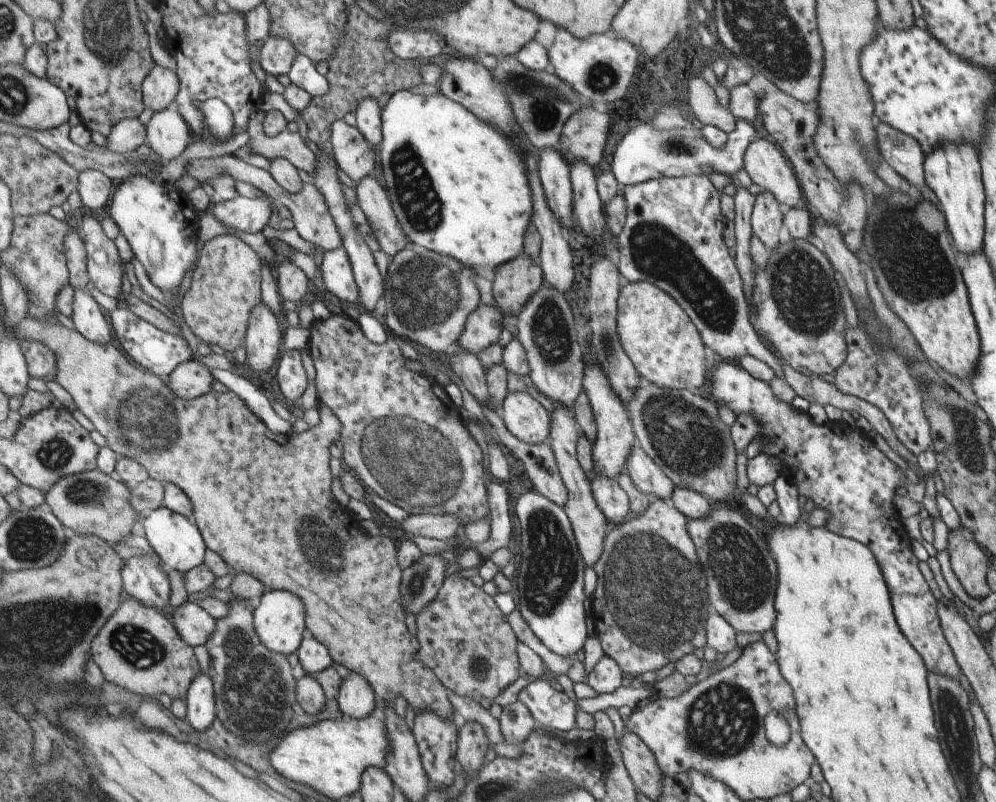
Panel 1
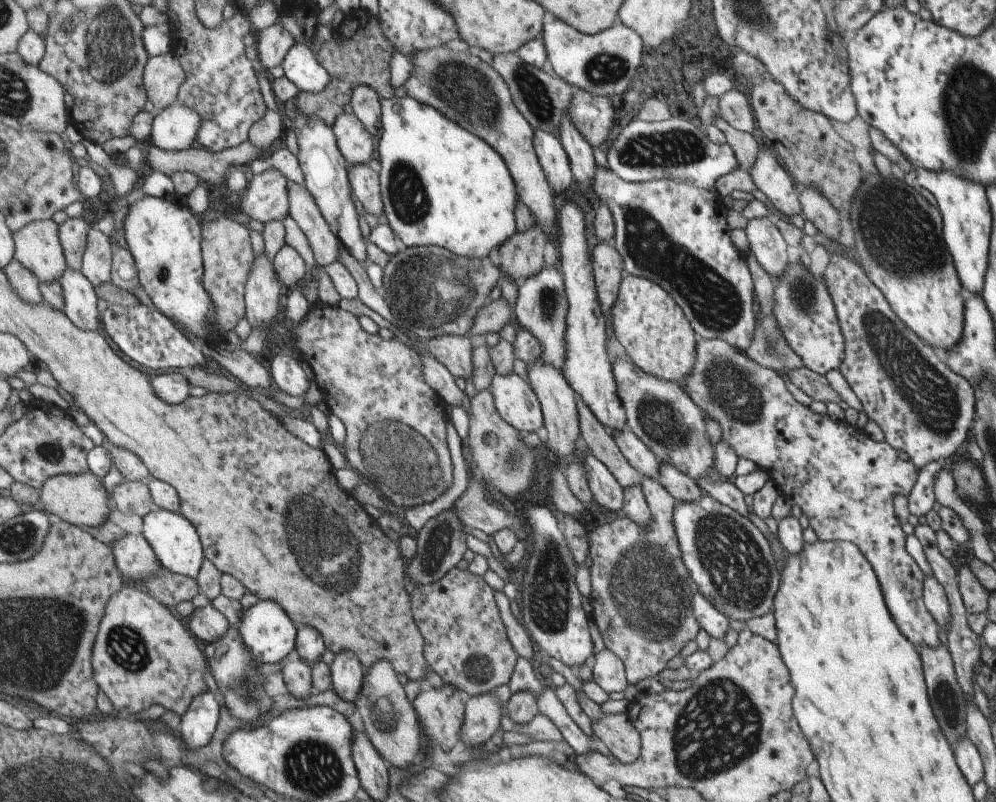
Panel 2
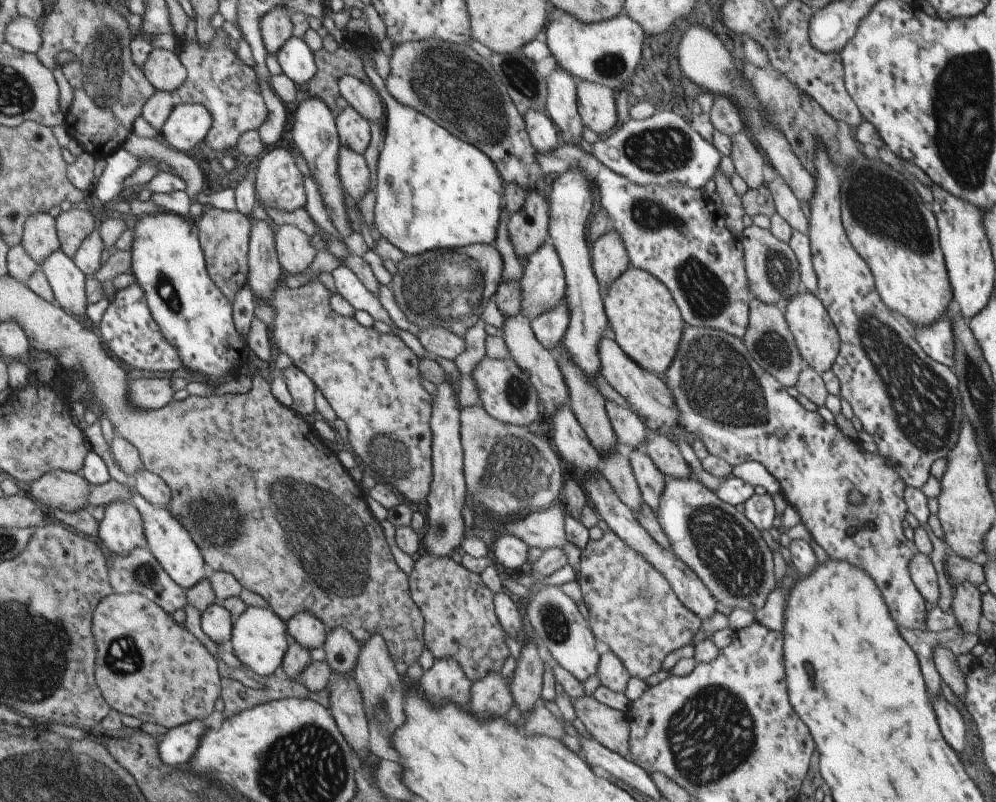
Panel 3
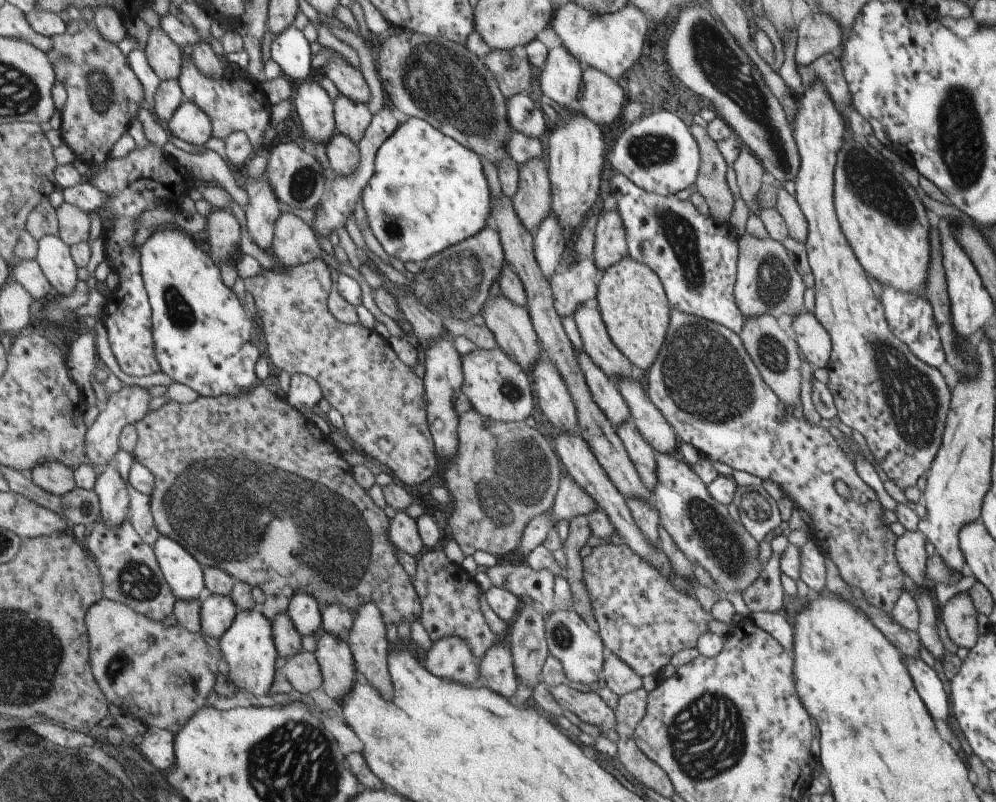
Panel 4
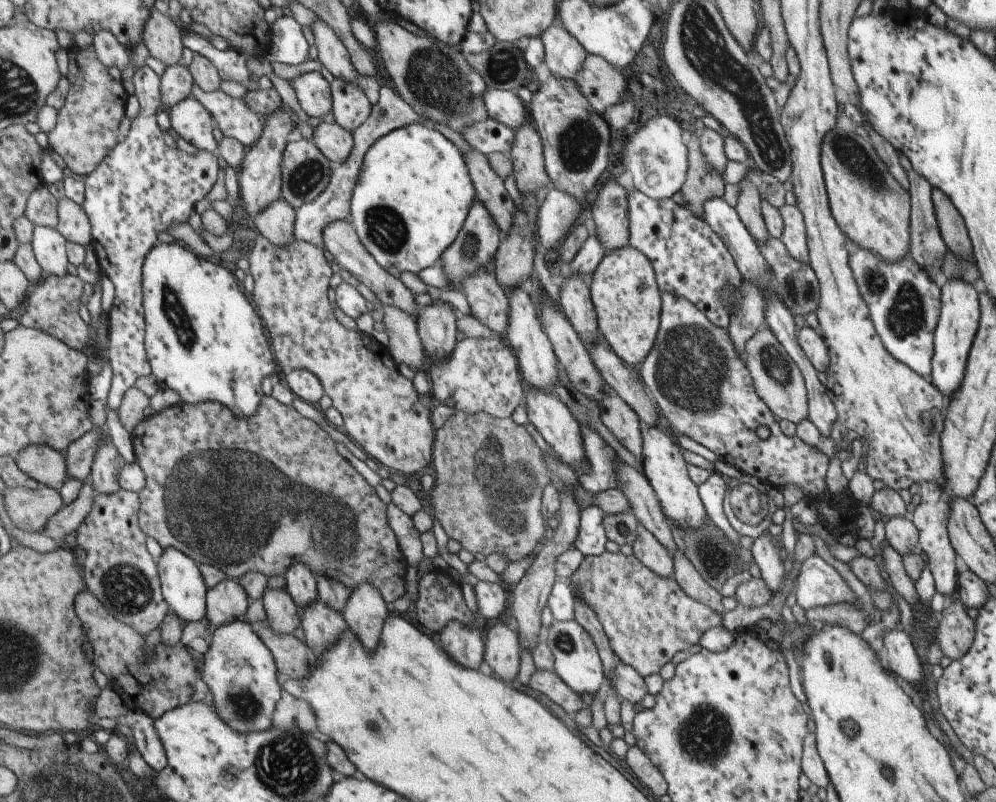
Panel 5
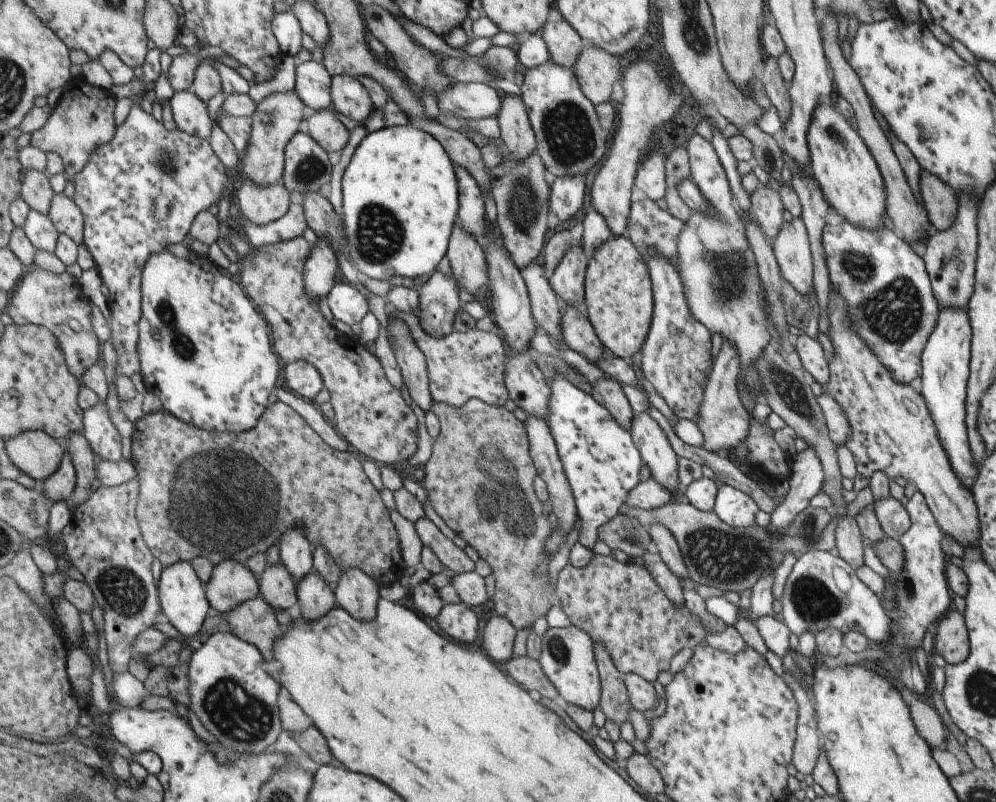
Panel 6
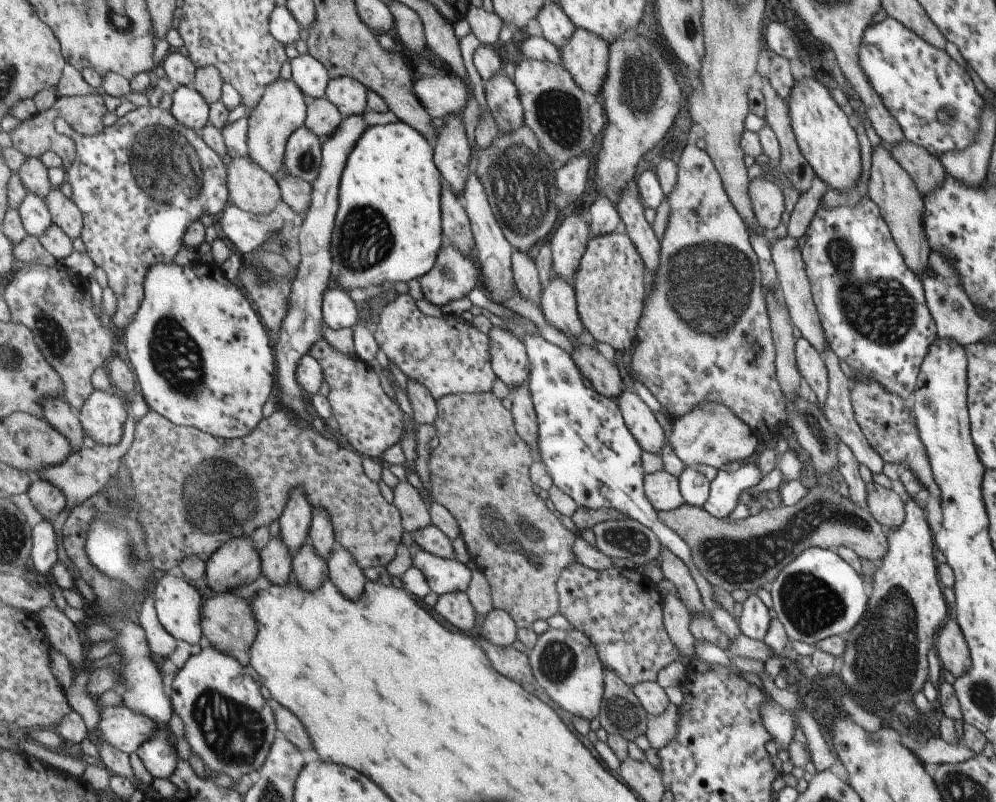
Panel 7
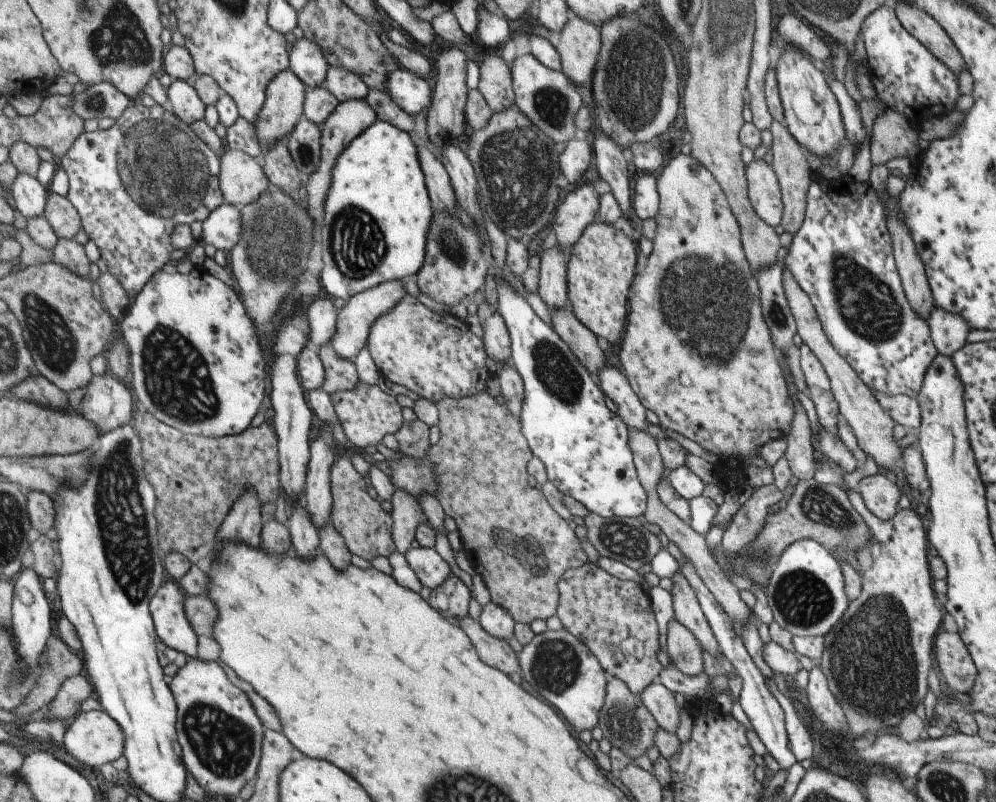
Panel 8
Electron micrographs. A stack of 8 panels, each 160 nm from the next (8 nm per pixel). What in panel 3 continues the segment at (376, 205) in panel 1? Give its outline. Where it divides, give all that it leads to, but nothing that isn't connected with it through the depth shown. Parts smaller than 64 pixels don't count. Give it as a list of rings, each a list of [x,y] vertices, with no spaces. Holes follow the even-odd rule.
[[[339,146],[337,148],[337,176],[345,192],[353,201],[363,198],[369,190],[369,172],[363,156]]]

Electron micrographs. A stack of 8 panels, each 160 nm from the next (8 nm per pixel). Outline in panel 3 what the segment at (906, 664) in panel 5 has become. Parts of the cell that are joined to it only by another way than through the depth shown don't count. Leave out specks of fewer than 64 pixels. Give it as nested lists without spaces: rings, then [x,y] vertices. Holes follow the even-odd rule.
[[[942,694],[930,697],[941,736],[949,744],[951,750],[955,752],[966,752],[965,748],[965,724],[956,708],[949,704]]]

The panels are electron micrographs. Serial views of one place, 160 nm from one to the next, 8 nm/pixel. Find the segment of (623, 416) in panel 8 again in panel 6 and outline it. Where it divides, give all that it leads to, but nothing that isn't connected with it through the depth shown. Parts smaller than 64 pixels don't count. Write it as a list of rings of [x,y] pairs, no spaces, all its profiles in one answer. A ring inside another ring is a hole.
[[[644,411],[631,416],[629,432],[641,461],[649,469],[650,478],[675,494],[675,502],[684,502],[683,488],[677,482],[677,457],[661,428]]]

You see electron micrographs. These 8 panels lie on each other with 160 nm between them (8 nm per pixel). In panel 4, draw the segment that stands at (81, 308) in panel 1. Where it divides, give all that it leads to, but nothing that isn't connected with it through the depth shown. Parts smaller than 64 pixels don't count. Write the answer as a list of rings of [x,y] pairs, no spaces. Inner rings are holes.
[[[44,237],[38,242],[36,259],[57,295],[73,295],[77,289],[77,264],[74,262],[71,248],[60,237]]]

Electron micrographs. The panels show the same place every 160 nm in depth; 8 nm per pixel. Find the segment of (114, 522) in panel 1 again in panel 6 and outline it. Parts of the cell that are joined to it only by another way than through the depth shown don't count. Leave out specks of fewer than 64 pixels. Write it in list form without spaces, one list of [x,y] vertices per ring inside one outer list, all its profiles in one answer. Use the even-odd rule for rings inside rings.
[[[27,430],[15,438],[5,440],[11,461],[32,478],[45,481],[51,478],[66,456],[64,443],[43,430]]]

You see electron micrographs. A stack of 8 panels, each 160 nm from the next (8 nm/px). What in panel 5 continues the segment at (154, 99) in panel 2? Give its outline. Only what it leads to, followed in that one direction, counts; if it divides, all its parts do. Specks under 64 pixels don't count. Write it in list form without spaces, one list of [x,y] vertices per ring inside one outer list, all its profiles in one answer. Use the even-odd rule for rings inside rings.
[[[154,10],[146,22],[144,45],[150,55],[167,67],[180,65],[183,56],[183,27],[177,19]]]

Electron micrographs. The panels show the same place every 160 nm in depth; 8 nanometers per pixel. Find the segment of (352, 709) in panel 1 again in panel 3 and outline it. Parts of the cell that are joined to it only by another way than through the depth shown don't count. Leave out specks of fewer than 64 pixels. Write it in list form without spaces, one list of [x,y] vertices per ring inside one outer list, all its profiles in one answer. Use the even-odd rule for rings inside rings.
[[[343,626],[327,629],[323,640],[326,664],[334,674],[350,674],[354,670],[359,644]]]

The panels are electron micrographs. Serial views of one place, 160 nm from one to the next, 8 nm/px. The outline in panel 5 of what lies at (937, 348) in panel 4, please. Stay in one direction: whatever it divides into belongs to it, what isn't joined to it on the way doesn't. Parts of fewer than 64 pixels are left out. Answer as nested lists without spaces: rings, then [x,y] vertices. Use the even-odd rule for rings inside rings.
[[[859,248],[852,254],[849,253],[847,262],[883,348],[891,358],[895,358],[921,378],[929,378],[933,332],[940,312],[940,289],[929,281],[929,276],[915,264],[909,254],[905,254],[897,262],[882,262],[869,250]]]

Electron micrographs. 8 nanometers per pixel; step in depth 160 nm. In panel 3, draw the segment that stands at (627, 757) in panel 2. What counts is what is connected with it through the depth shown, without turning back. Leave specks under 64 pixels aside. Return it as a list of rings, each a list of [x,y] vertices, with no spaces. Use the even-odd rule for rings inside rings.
[[[592,697],[570,700],[576,718],[596,742],[607,750],[626,758],[628,755],[628,714],[612,710]]]

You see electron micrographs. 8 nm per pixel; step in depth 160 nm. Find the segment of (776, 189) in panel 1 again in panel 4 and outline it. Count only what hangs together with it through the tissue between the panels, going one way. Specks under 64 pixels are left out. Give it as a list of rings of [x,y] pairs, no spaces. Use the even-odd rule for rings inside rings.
[[[783,187],[776,190],[774,210],[781,216],[788,231],[788,238],[804,243],[806,240],[805,218],[794,196],[789,196]]]

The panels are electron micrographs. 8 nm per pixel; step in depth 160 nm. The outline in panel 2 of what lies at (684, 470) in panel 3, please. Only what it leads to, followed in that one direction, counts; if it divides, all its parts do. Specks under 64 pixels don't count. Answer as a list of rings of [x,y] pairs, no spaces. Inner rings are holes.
[[[660,463],[656,480],[677,502],[690,503],[704,494],[694,480],[666,463]]]

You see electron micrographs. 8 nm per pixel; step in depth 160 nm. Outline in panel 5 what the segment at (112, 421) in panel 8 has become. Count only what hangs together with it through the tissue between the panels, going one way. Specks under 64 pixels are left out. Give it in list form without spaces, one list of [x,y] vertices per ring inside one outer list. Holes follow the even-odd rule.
[[[111,440],[107,444],[101,444],[89,478],[89,481],[95,486],[96,493],[113,494],[117,490],[122,490],[119,484],[119,474],[125,466],[123,456],[117,452],[117,448],[113,446]]]

